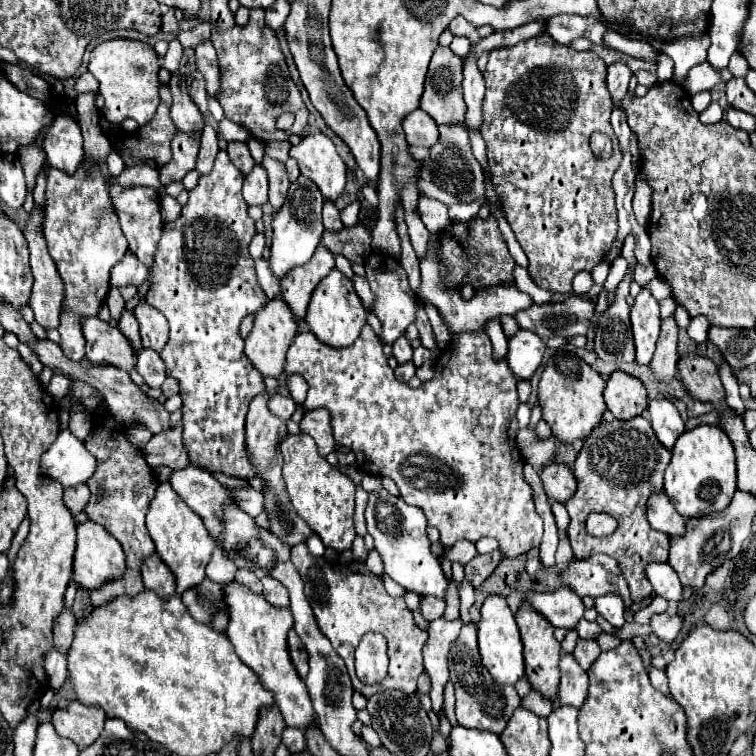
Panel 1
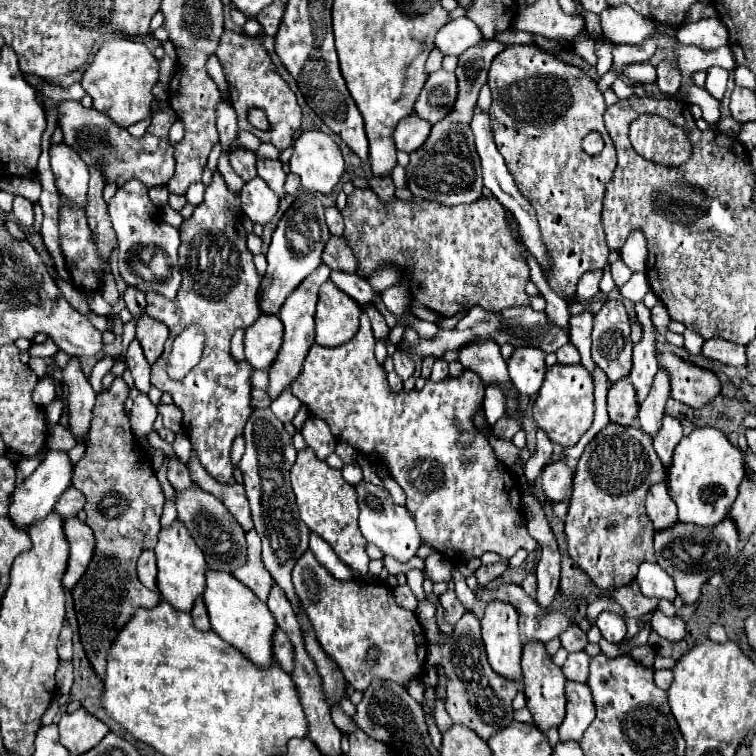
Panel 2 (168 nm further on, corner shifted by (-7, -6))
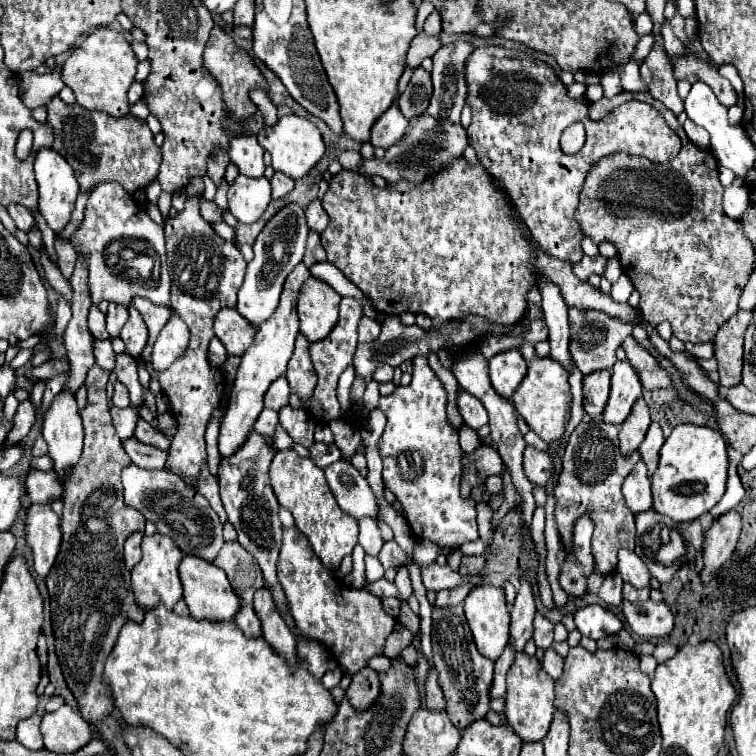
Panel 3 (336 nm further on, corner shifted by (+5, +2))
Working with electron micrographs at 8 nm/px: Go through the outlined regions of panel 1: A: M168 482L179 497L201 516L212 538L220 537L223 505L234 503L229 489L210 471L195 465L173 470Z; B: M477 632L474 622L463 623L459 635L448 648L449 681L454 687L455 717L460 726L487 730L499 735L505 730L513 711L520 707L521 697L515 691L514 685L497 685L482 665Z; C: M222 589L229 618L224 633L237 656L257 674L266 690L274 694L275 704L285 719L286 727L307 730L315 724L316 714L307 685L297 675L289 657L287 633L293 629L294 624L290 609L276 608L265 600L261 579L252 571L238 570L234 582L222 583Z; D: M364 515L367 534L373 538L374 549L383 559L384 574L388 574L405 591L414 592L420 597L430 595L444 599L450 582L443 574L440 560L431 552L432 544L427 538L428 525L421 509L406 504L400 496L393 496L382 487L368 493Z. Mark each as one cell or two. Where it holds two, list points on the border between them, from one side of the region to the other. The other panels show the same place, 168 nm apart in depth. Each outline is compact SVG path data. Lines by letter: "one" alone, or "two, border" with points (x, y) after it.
A: one
B: one
C: two, border (234, 581), (246, 585), (253, 592), (261, 594)
D: one

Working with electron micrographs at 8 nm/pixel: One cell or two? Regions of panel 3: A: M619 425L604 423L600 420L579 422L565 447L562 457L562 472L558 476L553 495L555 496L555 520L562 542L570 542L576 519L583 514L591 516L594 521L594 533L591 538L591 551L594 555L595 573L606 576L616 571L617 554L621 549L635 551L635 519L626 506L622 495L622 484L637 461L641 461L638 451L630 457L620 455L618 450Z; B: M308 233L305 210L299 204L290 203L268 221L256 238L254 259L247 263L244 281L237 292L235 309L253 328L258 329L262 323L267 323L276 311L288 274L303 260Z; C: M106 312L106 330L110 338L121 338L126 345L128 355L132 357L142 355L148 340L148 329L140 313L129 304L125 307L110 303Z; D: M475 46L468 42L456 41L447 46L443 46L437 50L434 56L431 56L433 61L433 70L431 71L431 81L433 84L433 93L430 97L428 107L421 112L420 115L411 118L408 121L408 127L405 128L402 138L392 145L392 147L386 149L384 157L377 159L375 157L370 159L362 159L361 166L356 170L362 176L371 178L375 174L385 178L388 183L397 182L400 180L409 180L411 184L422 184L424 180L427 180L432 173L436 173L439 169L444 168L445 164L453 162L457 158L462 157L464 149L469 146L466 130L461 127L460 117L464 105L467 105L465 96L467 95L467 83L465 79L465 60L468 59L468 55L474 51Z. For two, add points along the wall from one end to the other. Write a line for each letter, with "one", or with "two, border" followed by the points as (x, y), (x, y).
A: one
B: one
C: two, border (128, 307), (127, 317), (119, 336)
D: one

